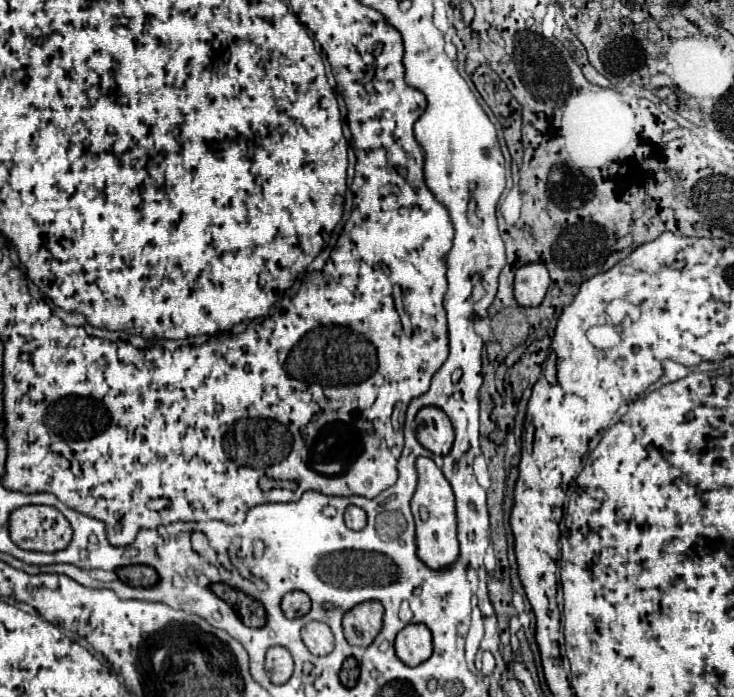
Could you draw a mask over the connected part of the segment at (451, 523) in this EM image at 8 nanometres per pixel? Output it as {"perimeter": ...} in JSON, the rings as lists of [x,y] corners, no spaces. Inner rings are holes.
{"perimeter":[[[418,457],[418,487],[412,497],[412,513],[416,521],[416,555],[418,559],[432,571],[452,567],[460,557],[460,543],[456,537],[456,509],[454,509],[454,493],[442,471],[436,467],[432,459]],[[420,509],[428,511],[428,519],[420,519]]]}

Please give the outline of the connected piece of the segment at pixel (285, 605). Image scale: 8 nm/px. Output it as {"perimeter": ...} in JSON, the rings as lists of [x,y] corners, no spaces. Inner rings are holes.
{"perimeter":[[[290,591],[290,593],[286,593],[284,599],[282,599],[282,611],[290,619],[306,615],[310,611],[310,599],[308,599],[308,595],[302,593],[302,591]]]}

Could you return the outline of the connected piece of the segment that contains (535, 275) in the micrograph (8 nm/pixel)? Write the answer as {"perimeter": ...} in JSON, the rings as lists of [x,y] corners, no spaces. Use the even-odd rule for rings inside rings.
{"perimeter":[[[542,263],[524,265],[516,271],[514,297],[522,307],[538,307],[546,297],[550,275]]]}

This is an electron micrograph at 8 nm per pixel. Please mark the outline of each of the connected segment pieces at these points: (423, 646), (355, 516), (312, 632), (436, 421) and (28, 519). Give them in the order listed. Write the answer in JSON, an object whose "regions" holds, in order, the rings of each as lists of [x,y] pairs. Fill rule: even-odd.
{"regions":[[[[420,623],[406,625],[398,633],[394,649],[396,649],[398,659],[408,667],[416,667],[416,665],[424,663],[432,655],[430,629],[426,625],[420,625]]],[[[350,505],[350,507],[346,509],[346,513],[344,513],[344,523],[346,523],[350,529],[360,531],[360,529],[366,527],[366,513],[364,513],[360,507]]],[[[310,621],[302,629],[302,641],[312,655],[328,655],[334,649],[334,635],[326,623]]],[[[424,407],[416,415],[416,437],[434,455],[448,455],[454,443],[454,429],[442,409]]],[[[24,505],[10,515],[10,537],[20,549],[54,553],[72,539],[68,519],[48,505]]]]}

